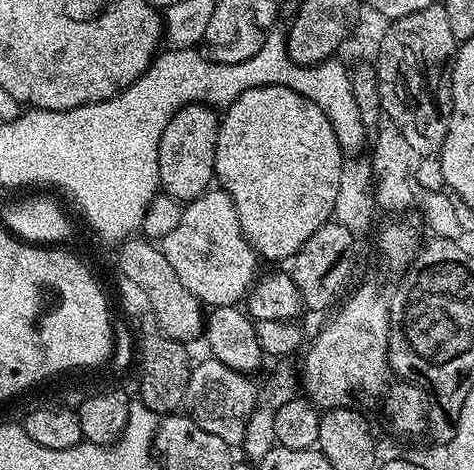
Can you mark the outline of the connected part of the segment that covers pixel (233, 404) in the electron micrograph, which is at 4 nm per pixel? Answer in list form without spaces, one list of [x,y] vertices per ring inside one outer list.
[[[206,359],[192,366],[184,408],[188,416],[193,418],[203,431],[211,431],[211,435],[219,435],[223,443],[231,447],[240,446],[243,435],[247,431],[247,419],[251,415],[253,405],[257,402],[258,390],[248,376],[237,373],[231,367],[212,359]]]

